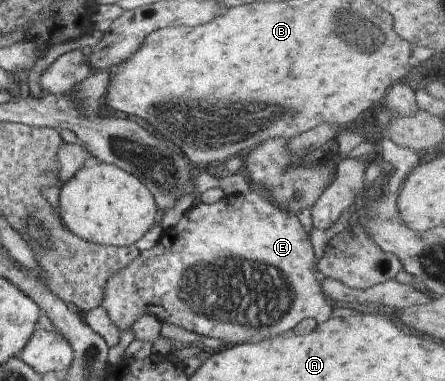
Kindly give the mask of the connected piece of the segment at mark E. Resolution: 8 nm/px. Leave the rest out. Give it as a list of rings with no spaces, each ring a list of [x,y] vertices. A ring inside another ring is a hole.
[[[256,189],[240,190],[233,195],[221,198],[215,204],[205,205],[200,203],[199,206],[193,206],[188,209],[177,220],[175,226],[162,230],[159,239],[152,248],[143,250],[139,253],[139,256],[131,260],[131,264],[127,264],[125,268],[117,270],[117,274],[107,278],[107,284],[105,284],[105,290],[103,290],[105,294],[99,306],[107,312],[109,320],[115,324],[119,332],[123,332],[123,328],[132,326],[134,320],[139,315],[148,314],[161,322],[166,321],[189,332],[202,335],[204,340],[206,338],[219,339],[224,344],[223,346],[228,343],[229,346],[233,346],[235,344],[249,343],[252,336],[255,340],[277,336],[281,332],[285,332],[285,330],[291,330],[295,324],[299,323],[301,318],[311,318],[317,323],[330,319],[329,314],[331,314],[332,308],[328,303],[329,298],[323,296],[323,292],[321,292],[323,288],[321,288],[319,282],[321,282],[322,278],[316,270],[317,262],[313,248],[311,242],[307,240],[306,230],[303,229],[303,225],[297,220],[295,213],[287,212],[277,202],[274,202]]]

